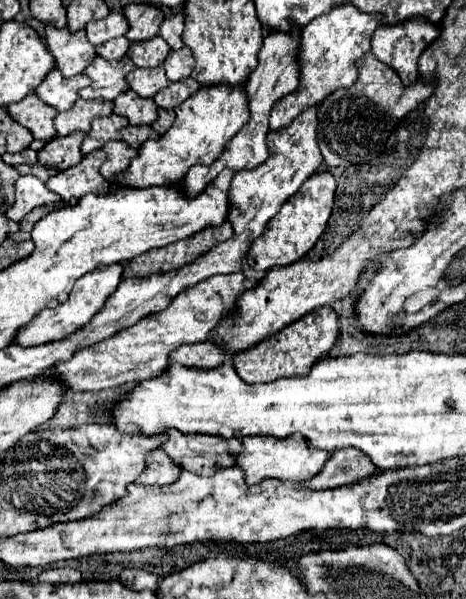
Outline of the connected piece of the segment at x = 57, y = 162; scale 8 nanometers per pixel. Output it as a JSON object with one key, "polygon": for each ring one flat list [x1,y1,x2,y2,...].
{"polygon":[[74,131,66,137,54,137,38,151,38,163,46,167,54,167,58,171,78,165,84,157,80,151,82,139,84,139,82,131]]}

